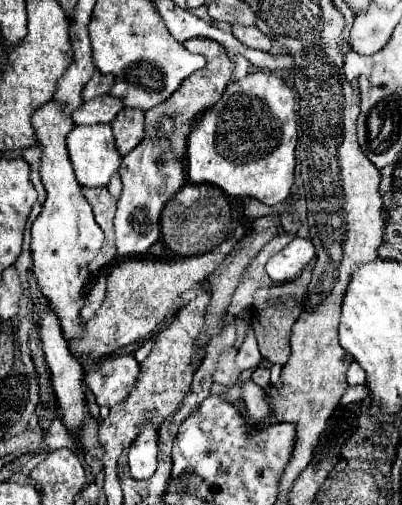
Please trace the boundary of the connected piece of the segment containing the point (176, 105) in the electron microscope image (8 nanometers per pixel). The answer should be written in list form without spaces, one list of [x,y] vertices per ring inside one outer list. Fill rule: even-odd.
[[[190,39],[188,43],[184,43],[184,47],[190,53],[200,53],[206,57],[206,67],[202,71],[196,71],[194,75],[190,75],[190,79],[178,87],[178,91],[166,99],[166,103],[160,103],[158,107],[152,107],[150,111],[146,111],[146,127],[144,127],[144,135],[146,137],[156,137],[158,135],[158,125],[162,121],[162,117],[170,117],[174,121],[174,131],[170,133],[168,141],[172,147],[172,153],[176,155],[178,161],[184,159],[186,155],[186,143],[188,143],[188,133],[194,127],[194,119],[198,119],[206,109],[210,109],[224,93],[226,85],[232,81],[232,71],[234,71],[234,63],[230,61],[230,57],[226,55],[226,51],[222,49],[220,43],[210,41],[210,39]]]

